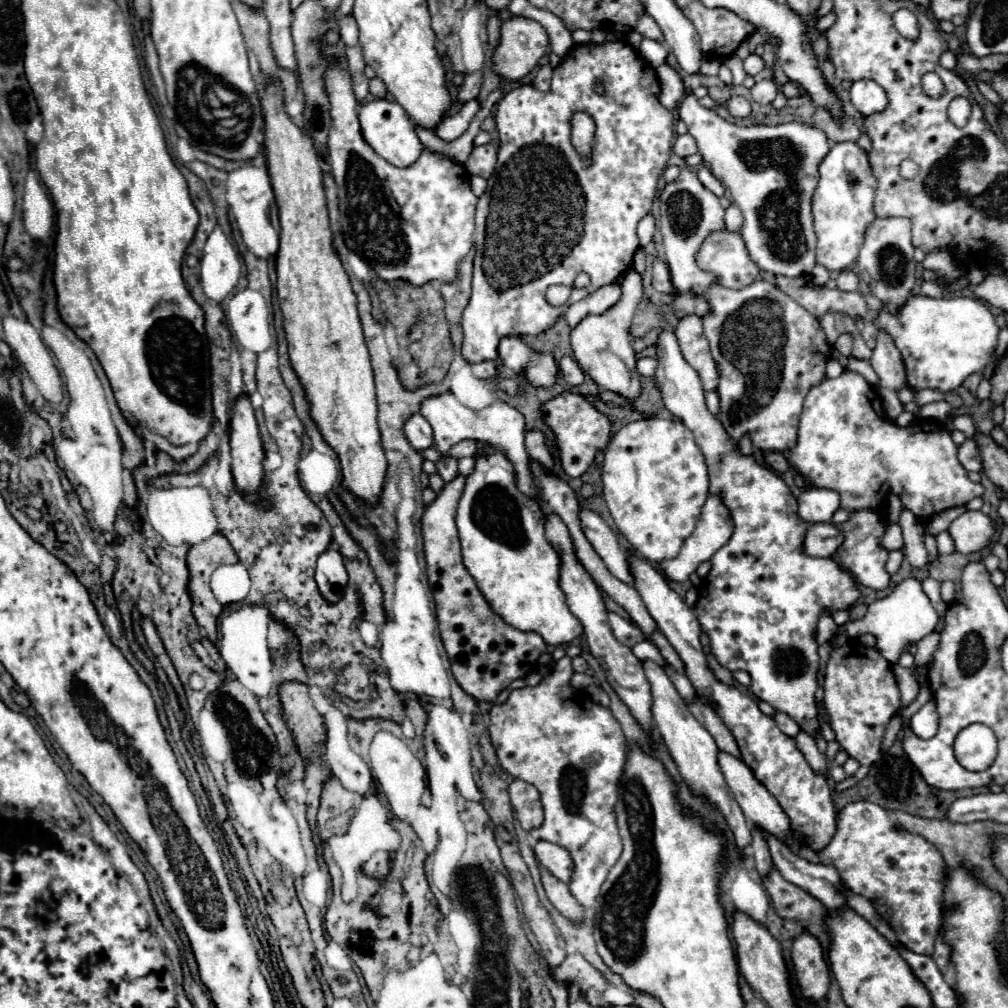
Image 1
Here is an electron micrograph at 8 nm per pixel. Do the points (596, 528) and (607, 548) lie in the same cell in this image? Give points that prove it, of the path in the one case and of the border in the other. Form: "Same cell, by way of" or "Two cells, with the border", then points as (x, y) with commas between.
Same cell, by way of (606, 536)

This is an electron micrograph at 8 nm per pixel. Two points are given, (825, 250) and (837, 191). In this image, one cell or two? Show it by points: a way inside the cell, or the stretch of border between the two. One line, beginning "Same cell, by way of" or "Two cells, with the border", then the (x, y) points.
Same cell, by way of (834, 221)

